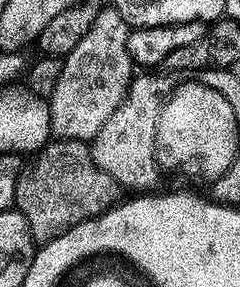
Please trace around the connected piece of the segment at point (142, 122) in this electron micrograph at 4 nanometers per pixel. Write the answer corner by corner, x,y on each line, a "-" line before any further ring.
134,77
129,85
129,93
125,95
119,108
111,112
111,120
99,128
99,132
91,139
91,149
95,164
117,182
118,187
129,189
129,192
149,192
157,182
159,165
156,158
156,125
159,124
163,96
174,91
174,83
165,78

